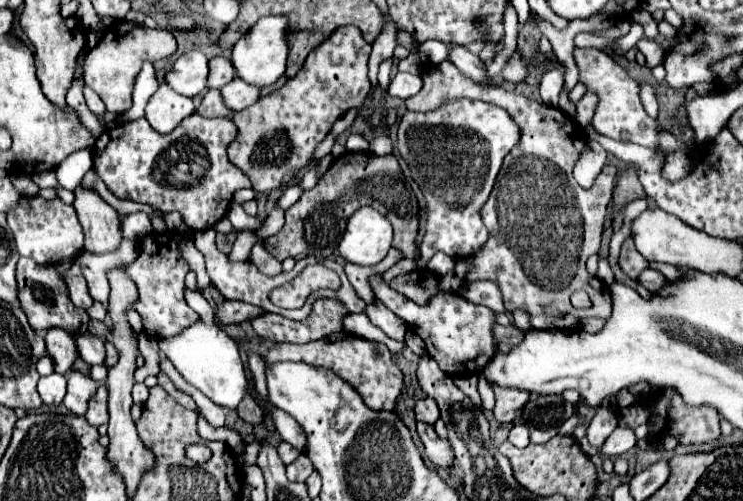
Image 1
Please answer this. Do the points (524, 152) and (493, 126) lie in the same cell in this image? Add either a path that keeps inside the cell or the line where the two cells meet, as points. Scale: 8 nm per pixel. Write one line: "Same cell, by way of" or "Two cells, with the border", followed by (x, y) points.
Two cells, with the border (482, 101), (507, 111), (511, 119), (518, 125), (520, 131), (518, 145), (515, 145), (515, 148), (504, 158), (501, 169)

